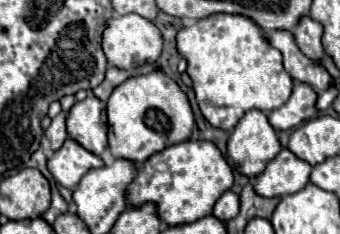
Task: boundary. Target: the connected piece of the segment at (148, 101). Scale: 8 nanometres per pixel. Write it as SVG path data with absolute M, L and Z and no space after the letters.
M154 70L144 76L132 76L114 88L108 98L108 126L112 154L142 164L160 150L188 140L194 128L194 114L180 86L162 70Z

